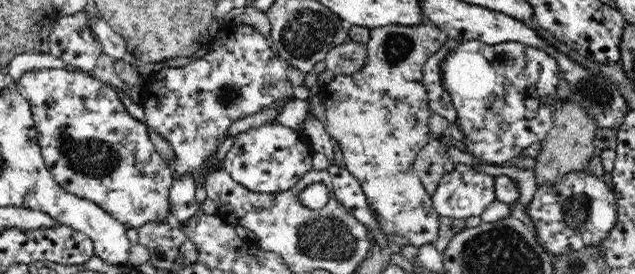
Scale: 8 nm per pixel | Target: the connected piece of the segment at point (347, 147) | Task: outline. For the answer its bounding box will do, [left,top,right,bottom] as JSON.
[319,22,448,249]

